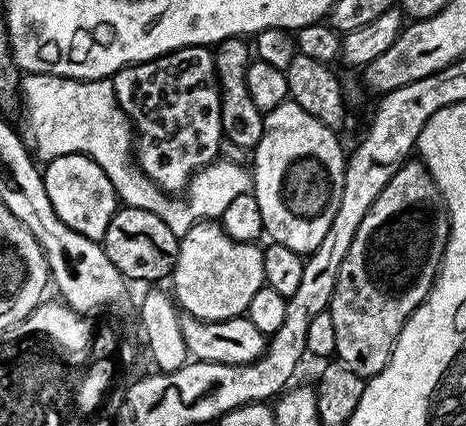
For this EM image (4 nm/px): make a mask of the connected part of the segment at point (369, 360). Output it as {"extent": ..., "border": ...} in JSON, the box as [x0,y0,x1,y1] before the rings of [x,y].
{"extent":[330,159,450,379],"border":[[[416,159],[405,161],[390,183],[382,187],[370,211],[366,211],[366,219],[362,219],[354,235],[354,243],[350,243],[350,251],[346,251],[346,259],[342,259],[338,283],[334,283],[330,312],[334,319],[335,356],[350,367],[354,375],[367,379],[378,375],[386,367],[402,327],[426,299],[440,273],[449,235],[450,223],[444,194],[423,163]]]}

